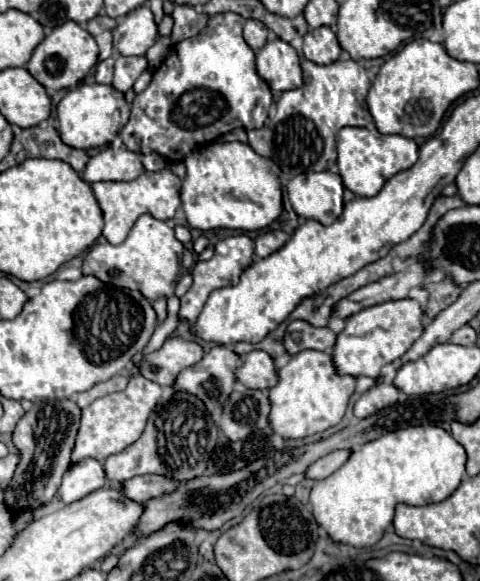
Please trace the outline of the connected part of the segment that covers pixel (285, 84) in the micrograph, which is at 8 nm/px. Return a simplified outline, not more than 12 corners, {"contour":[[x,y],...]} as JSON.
{"contour":[[282,39],[256,53],[272,91],[302,87],[298,53]]}

